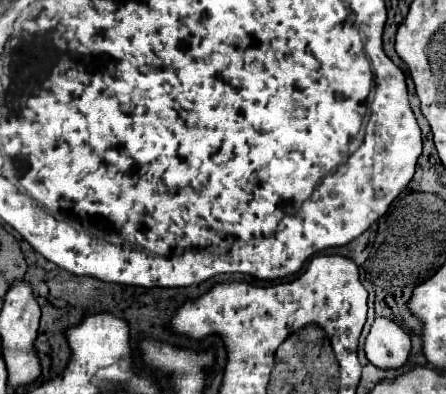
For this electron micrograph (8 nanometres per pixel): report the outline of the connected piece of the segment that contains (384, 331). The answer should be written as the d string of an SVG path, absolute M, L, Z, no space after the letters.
M378 316L372 324L372 330L366 338L366 358L386 370L400 368L410 354L412 340L410 334L396 322L384 316Z

